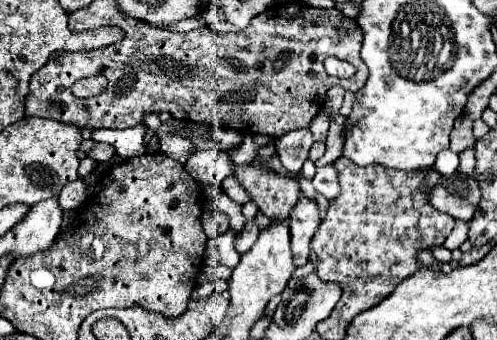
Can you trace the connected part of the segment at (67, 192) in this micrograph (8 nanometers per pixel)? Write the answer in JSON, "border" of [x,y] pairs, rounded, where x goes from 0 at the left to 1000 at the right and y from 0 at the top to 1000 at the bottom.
{"border":[[[163,526],[139,538],[139,550],[131,550],[131,556],[123,562],[123,574],[119,574],[119,609],[123,609],[123,621],[143,621],[143,615],[151,615],[159,597],[167,597],[167,591],[175,585],[171,556],[175,556],[175,544],[171,544]]]}

